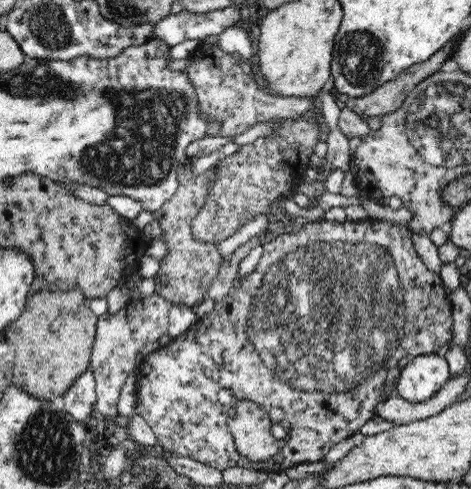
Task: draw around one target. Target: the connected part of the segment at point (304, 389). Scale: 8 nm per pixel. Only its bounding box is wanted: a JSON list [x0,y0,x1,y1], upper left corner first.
[126,218,453,473]

